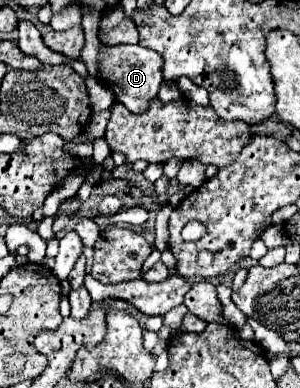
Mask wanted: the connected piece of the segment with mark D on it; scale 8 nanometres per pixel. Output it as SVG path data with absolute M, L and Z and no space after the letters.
M114 46L106 48L100 56L100 72L104 82L114 92L116 102L122 102L132 112L144 112L148 102L158 94L162 82L162 56L150 48L142 46Z

